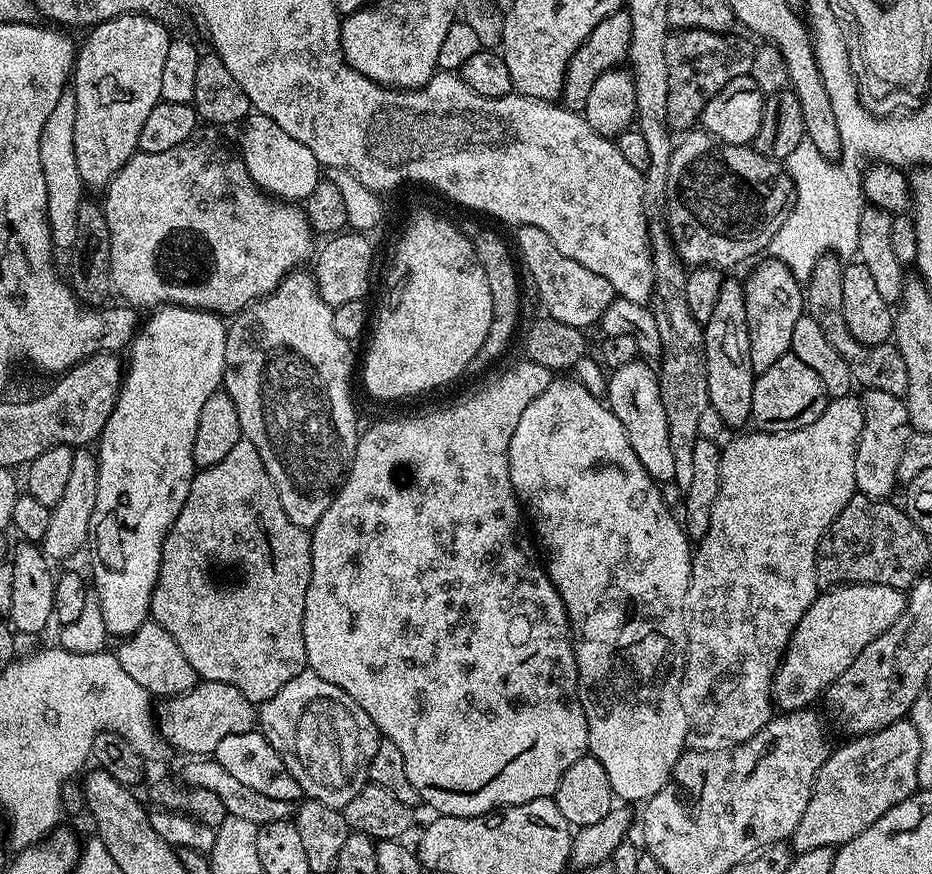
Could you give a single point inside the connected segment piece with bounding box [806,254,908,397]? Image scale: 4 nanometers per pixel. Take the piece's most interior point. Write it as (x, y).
(879, 366)

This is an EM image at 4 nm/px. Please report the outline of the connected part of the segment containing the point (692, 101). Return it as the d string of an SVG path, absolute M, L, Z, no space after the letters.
M697 28L676 30L668 35L668 123L673 129L691 129L699 121L706 102L710 102L726 82L734 82L734 78L751 73L756 48L751 39L743 40L736 35Z

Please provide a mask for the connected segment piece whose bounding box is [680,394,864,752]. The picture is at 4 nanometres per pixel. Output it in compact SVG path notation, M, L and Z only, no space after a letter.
M849 394L829 399L824 412L810 426L802 426L802 430L745 431L733 435L723 445L720 493L710 510L710 526L692 554L690 586L684 603L688 648L684 651L680 701L690 729L689 749L709 752L741 744L772 719L772 679L802 614L810 610L818 595L818 542L846 502L857 495L854 450L863 421L859 399Z

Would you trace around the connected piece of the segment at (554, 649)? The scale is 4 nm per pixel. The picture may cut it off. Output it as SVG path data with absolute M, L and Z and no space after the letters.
M530 359L523 363L506 369L493 384L449 408L436 408L421 416L380 420L365 432L363 429L340 491L334 502L330 502L330 510L318 518L316 527L310 532L312 573L304 611L308 668L326 682L334 682L334 686L346 690L346 694L370 714L381 737L398 746L402 762L406 762L406 778L410 778L414 790L418 790L421 801L425 805L428 803L433 813L442 816L485 816L497 808L508 808L534 798L555 797L562 774L588 752L588 727L576 689L578 666L566 606L526 531L522 505L510 482L510 438L514 438L514 426L518 426L522 419L522 410L526 410L526 406L530 406L530 402L534 402L534 398L538 398L554 379L554 373L546 366L538 366L538 362Z

